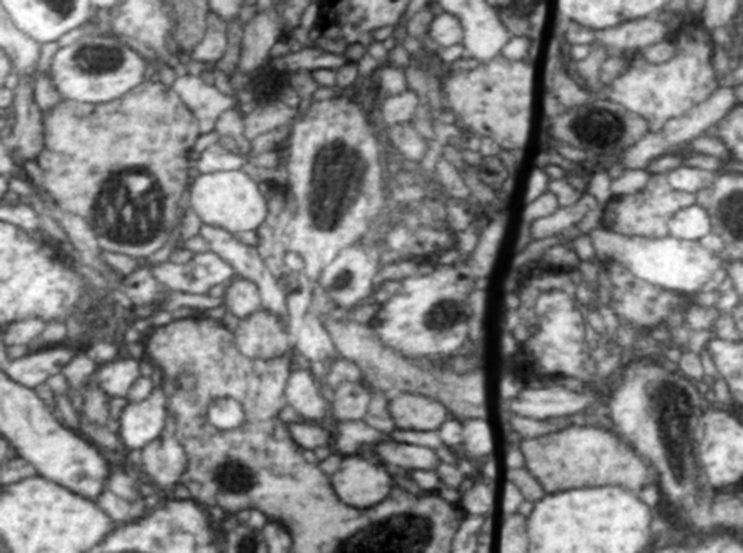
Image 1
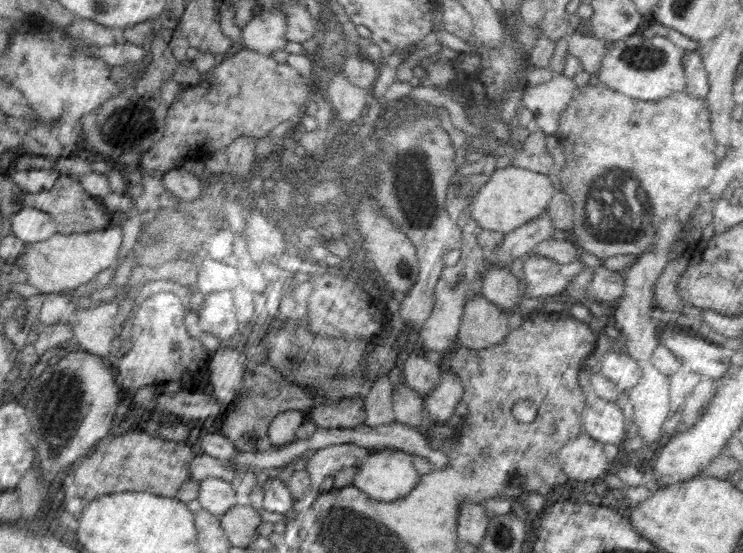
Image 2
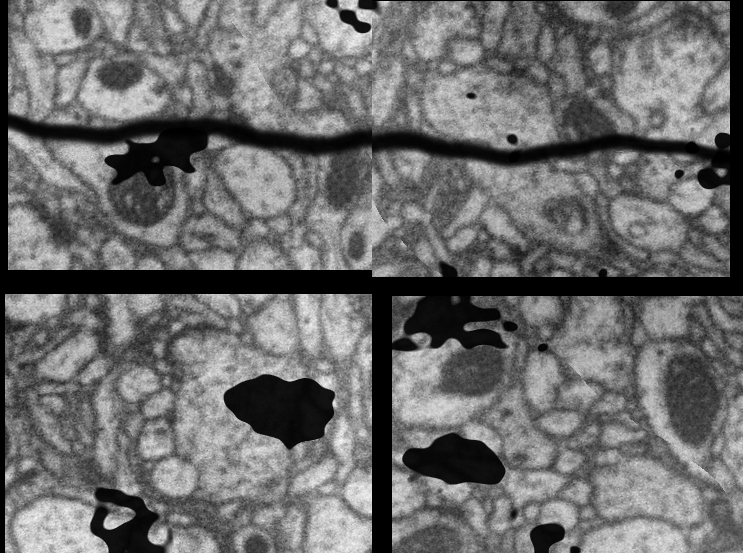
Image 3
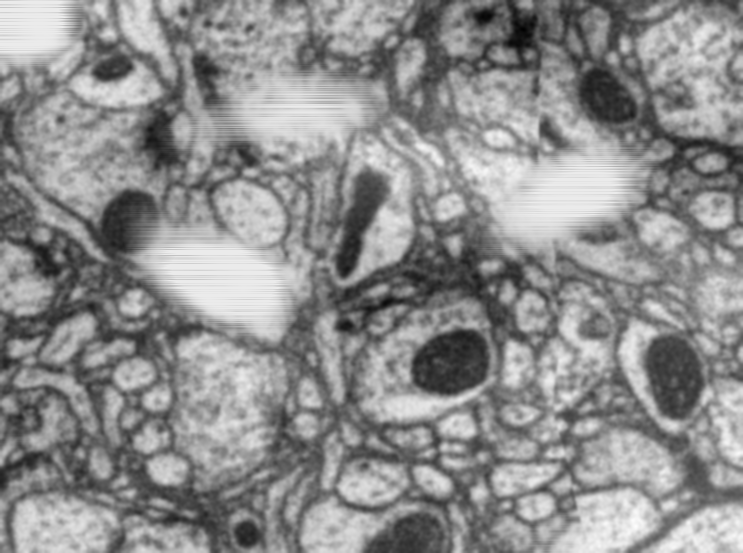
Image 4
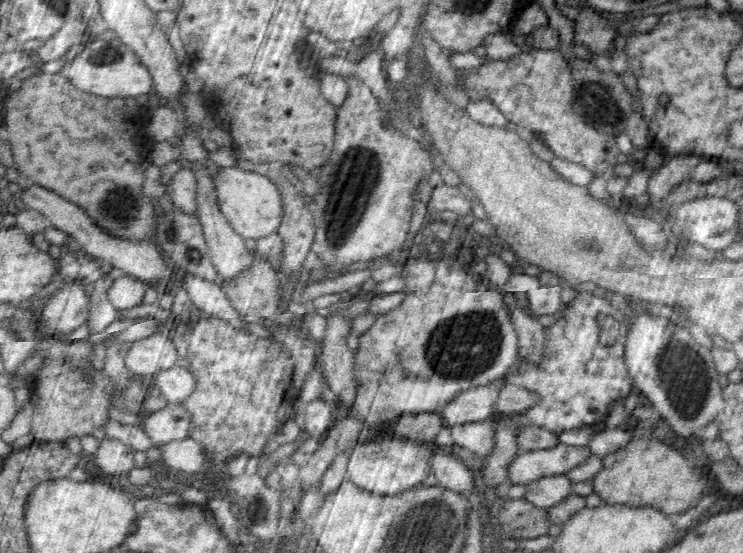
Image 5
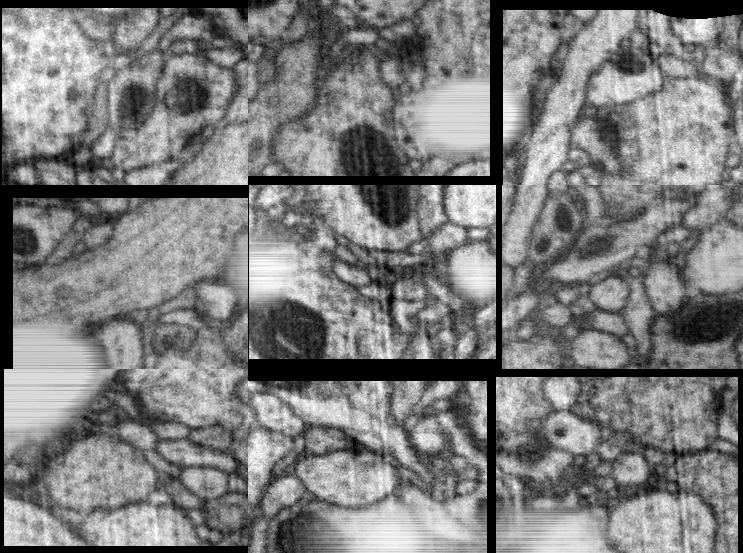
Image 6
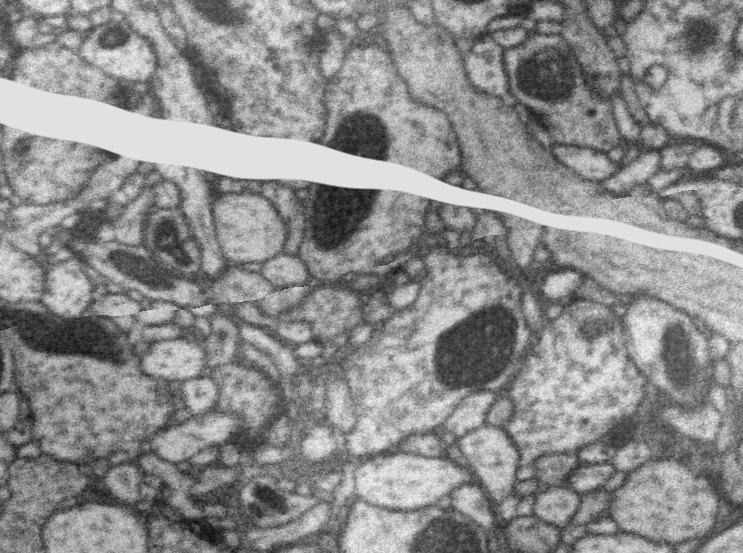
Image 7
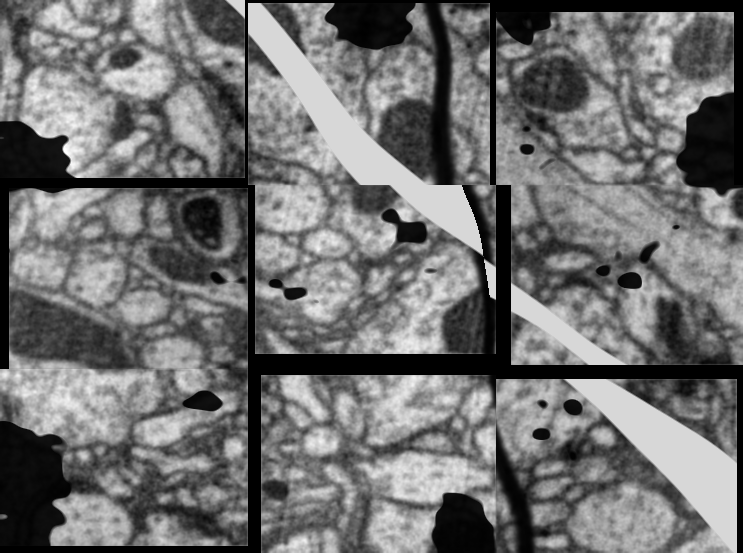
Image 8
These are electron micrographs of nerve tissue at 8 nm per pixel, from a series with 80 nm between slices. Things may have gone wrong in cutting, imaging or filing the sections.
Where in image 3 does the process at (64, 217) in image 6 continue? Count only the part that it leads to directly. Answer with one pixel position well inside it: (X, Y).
(691, 196)

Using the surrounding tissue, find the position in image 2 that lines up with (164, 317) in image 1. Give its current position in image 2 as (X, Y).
(584, 316)

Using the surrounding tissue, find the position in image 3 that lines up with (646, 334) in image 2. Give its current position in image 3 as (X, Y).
(108, 350)

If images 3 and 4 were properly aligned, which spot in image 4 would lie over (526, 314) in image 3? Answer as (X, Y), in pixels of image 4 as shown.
(516, 331)

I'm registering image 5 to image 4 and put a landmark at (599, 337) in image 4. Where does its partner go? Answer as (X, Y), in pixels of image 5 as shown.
(612, 349)

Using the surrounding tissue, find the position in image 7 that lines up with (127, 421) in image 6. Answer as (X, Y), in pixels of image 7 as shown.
(632, 442)

